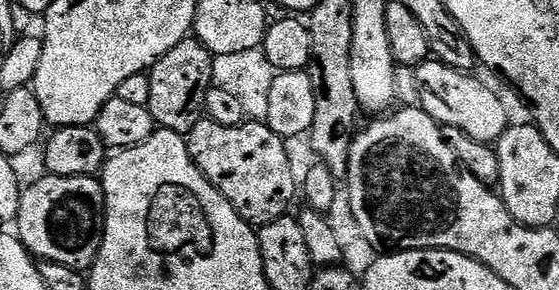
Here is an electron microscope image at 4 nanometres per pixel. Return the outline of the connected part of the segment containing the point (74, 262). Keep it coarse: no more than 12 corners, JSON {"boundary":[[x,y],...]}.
{"boundary":[[43,175],[16,235],[38,260],[93,268],[106,229],[98,176]]}

